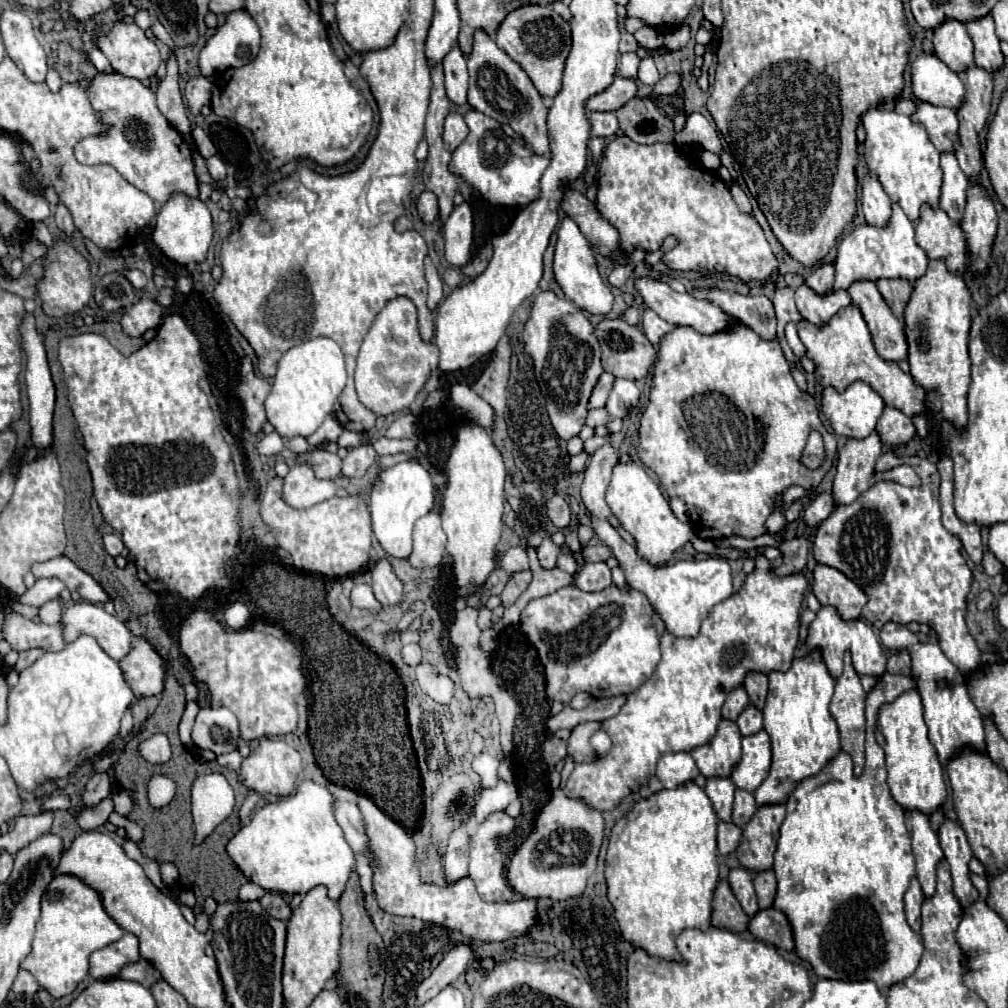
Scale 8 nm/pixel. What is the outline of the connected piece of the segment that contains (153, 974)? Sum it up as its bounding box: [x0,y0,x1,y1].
[116,960,160,988]

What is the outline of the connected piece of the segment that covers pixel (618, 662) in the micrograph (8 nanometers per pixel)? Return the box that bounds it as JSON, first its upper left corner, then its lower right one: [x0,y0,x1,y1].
[520,586,660,704]

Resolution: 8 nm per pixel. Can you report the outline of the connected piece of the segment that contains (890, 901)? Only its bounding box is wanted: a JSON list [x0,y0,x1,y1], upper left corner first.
[774,672,924,992]

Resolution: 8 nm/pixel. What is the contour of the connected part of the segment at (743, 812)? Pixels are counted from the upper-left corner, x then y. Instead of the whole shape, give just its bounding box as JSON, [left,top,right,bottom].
[732,790,758,828]

